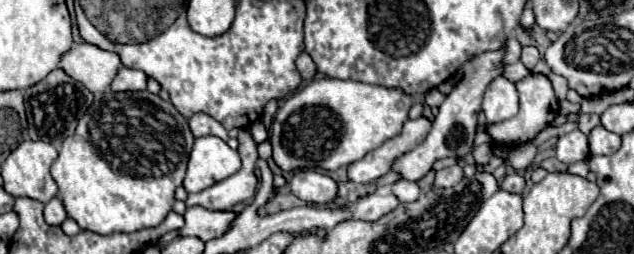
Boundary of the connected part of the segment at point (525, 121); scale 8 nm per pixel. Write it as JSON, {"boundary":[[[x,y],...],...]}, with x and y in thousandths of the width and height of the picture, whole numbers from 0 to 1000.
{"boundary":[[[838,287],[831,295],[828,311],[822,311],[819,327],[812,327],[815,358],[819,358],[819,445],[806,469],[797,469],[790,484],[781,484],[774,492],[768,516],[774,524],[774,539],[787,563],[787,571],[797,571],[797,579],[809,579],[812,563],[828,563],[834,547],[841,547],[853,508],[860,508],[882,445],[882,398],[872,366],[872,335],[869,319],[853,295],[853,287]]]}

